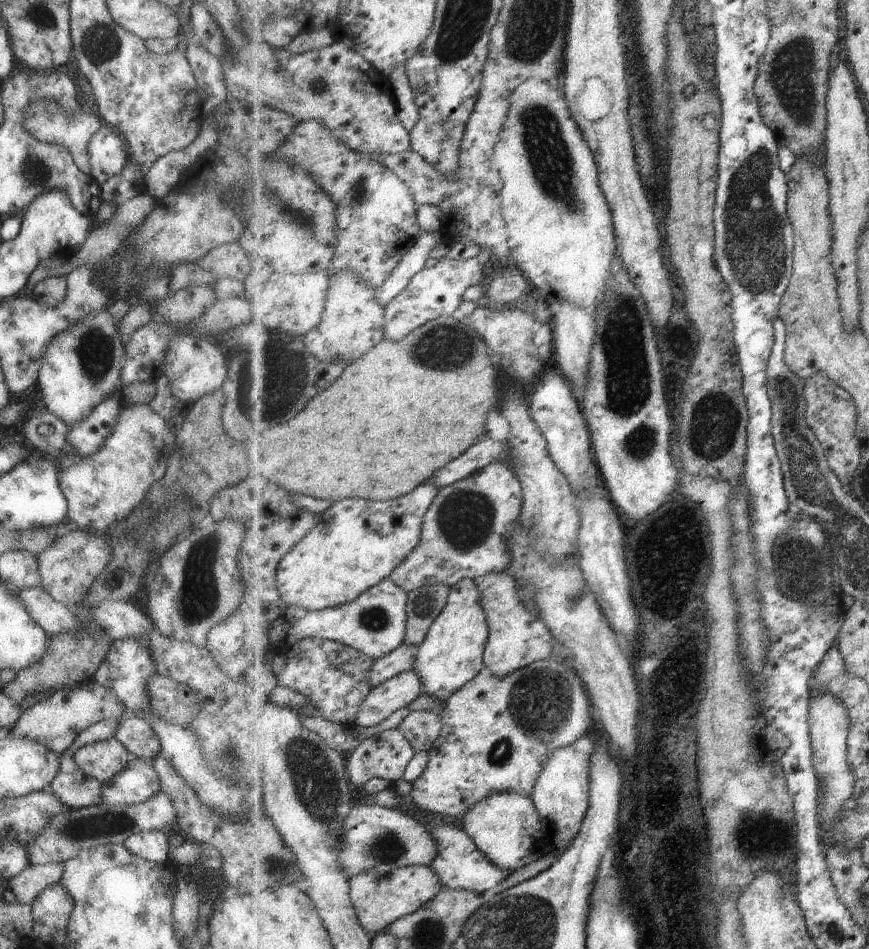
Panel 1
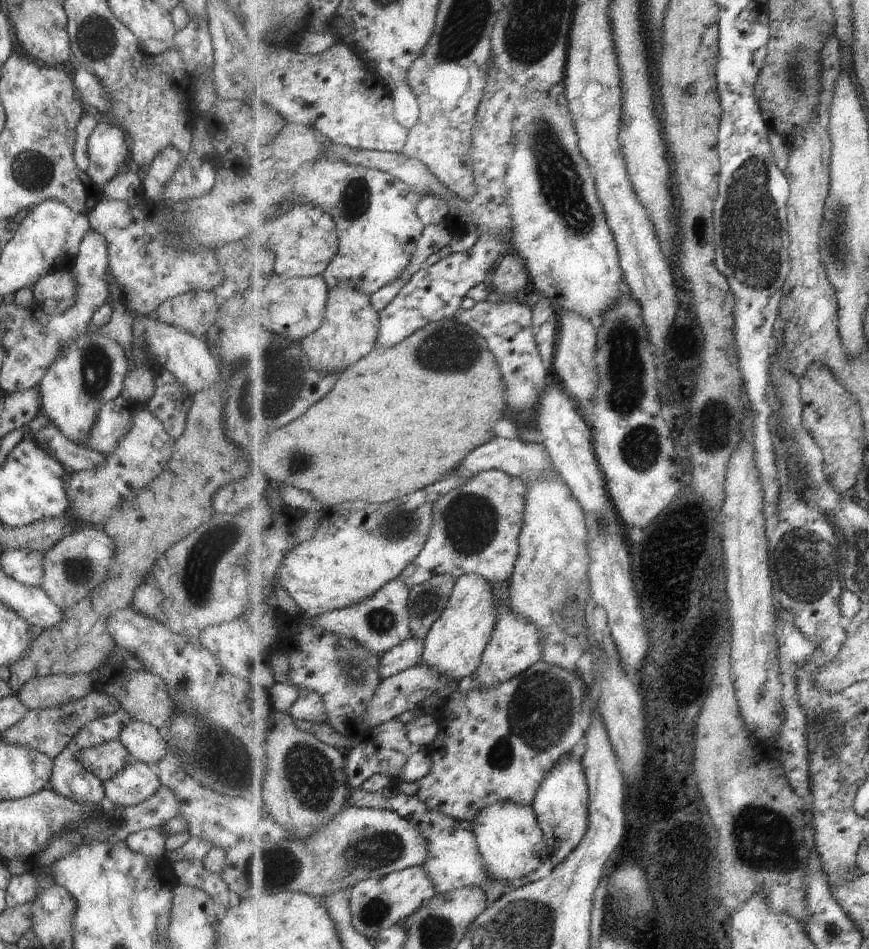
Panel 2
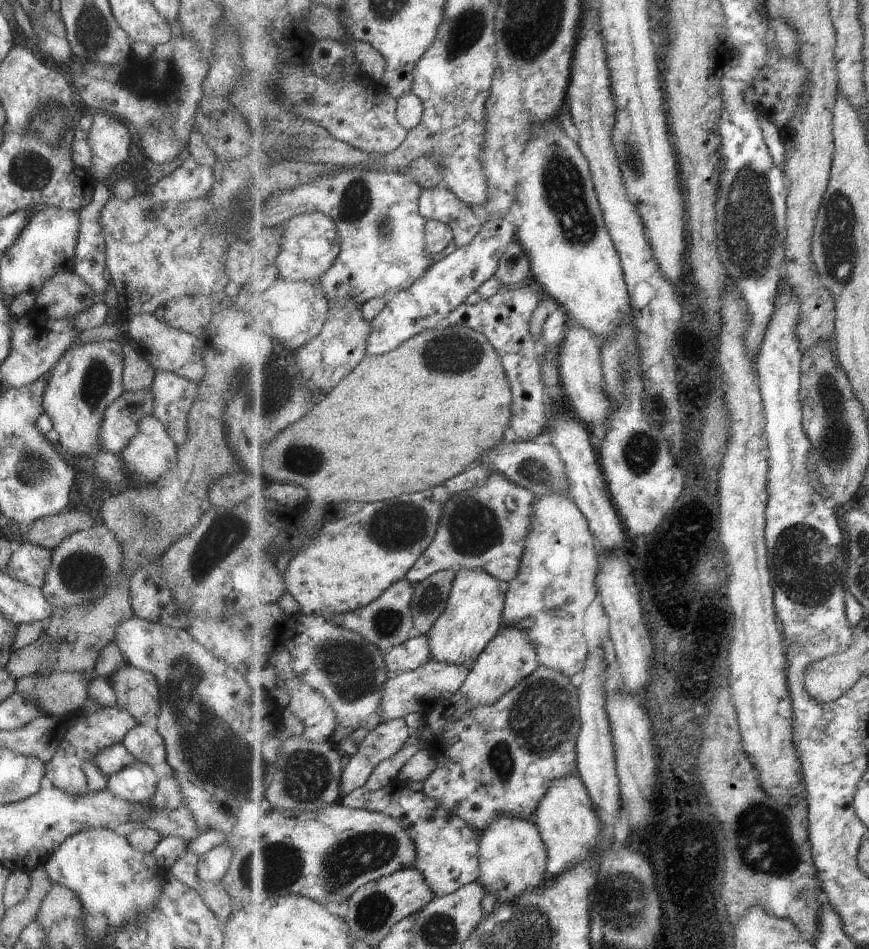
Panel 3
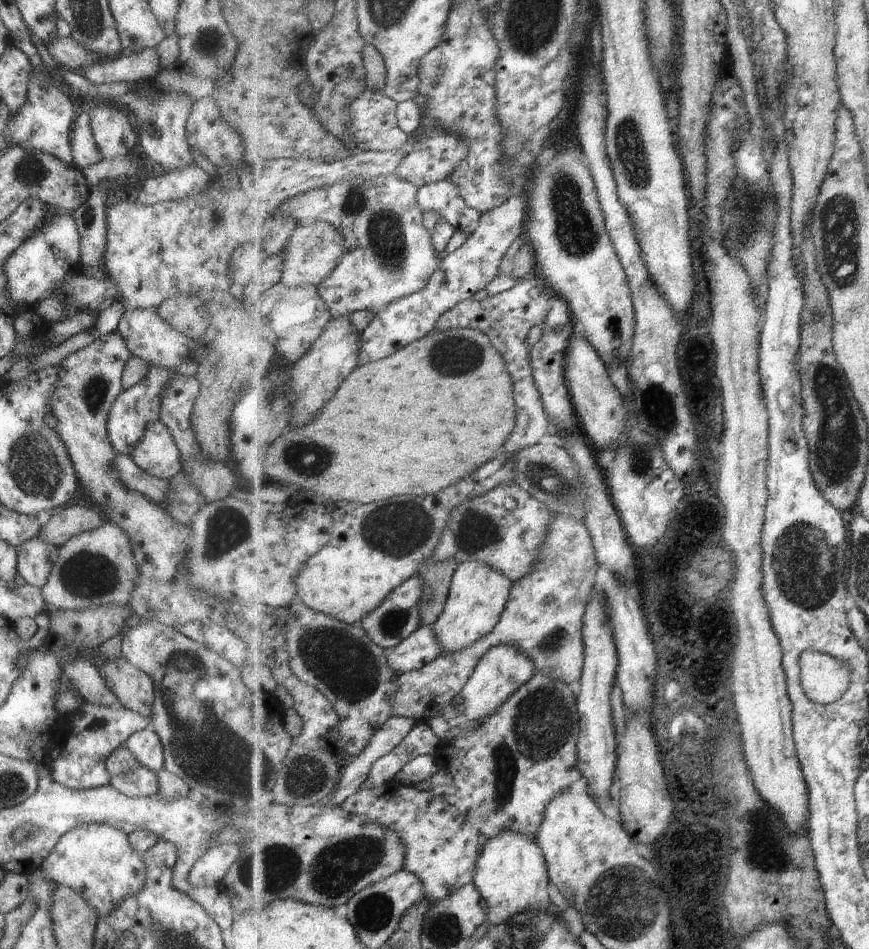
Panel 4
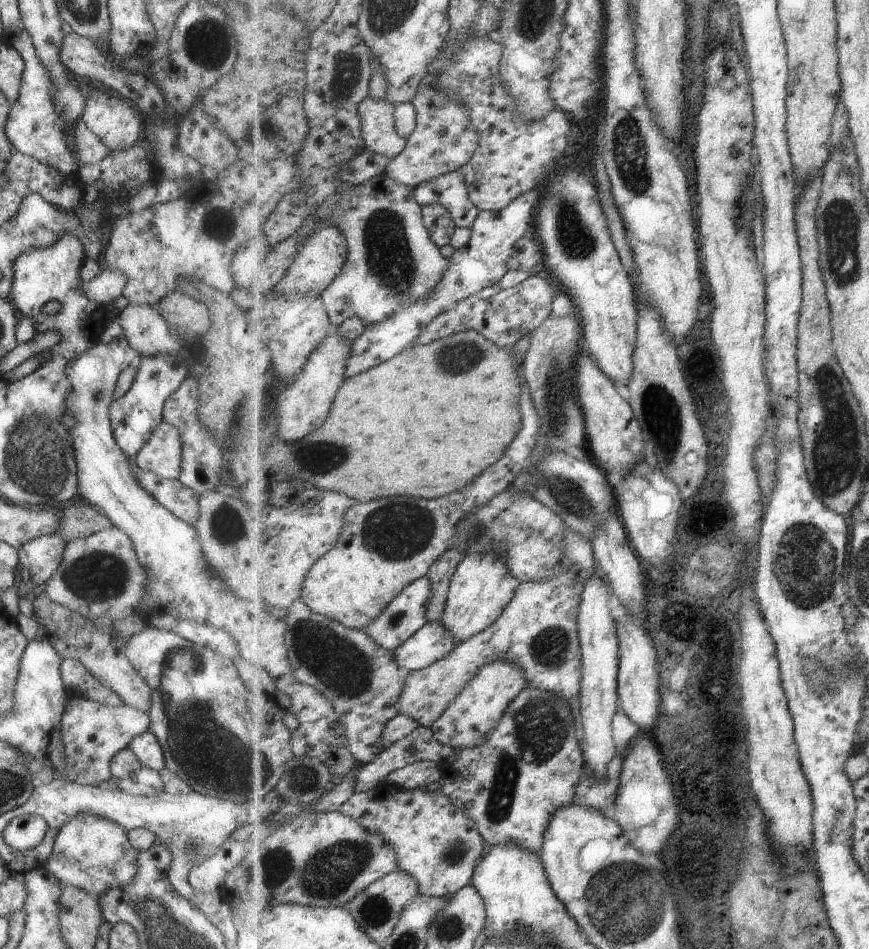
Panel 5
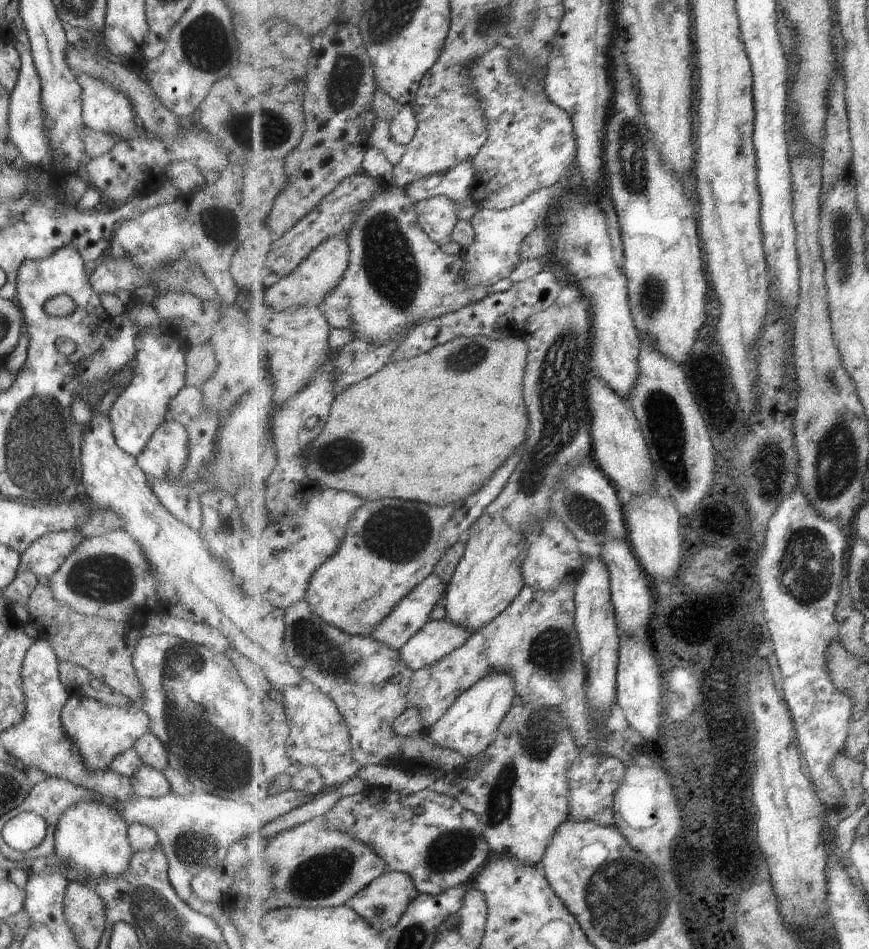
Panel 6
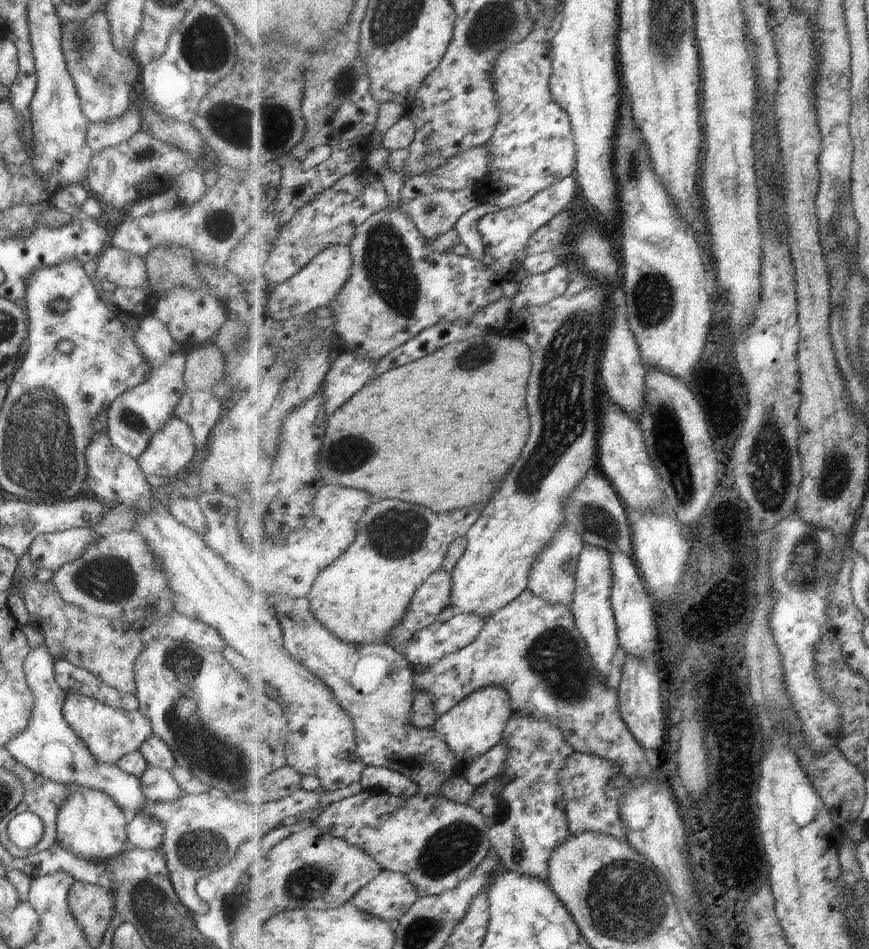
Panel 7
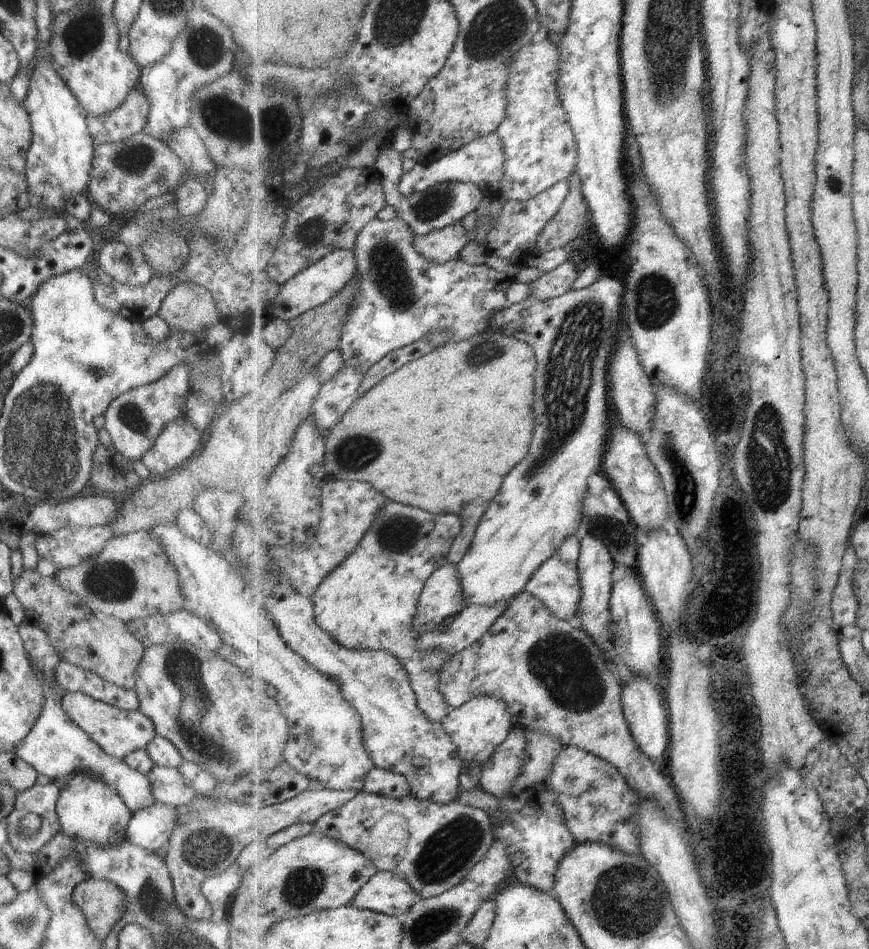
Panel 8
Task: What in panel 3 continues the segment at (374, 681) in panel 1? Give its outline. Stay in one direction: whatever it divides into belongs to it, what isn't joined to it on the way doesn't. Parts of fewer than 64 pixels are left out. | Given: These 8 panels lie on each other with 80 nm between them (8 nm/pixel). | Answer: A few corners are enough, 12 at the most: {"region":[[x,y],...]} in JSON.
{"region":[[416,632],[387,651],[390,676],[433,659],[430,637]]}

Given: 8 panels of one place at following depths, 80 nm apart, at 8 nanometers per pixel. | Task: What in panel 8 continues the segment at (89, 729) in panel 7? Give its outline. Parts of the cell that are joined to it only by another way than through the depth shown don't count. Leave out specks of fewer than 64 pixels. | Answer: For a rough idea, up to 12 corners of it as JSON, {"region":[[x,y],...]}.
{"region":[[64,692],[65,714],[118,759],[156,734],[139,709]]}

